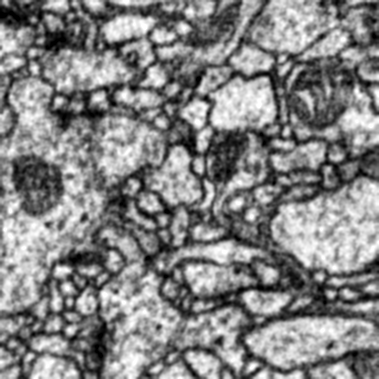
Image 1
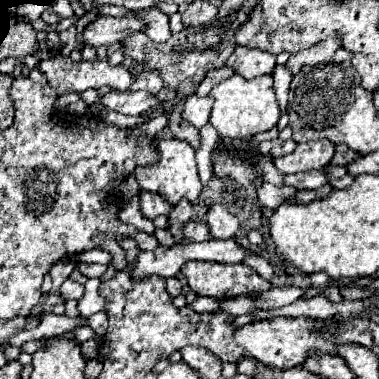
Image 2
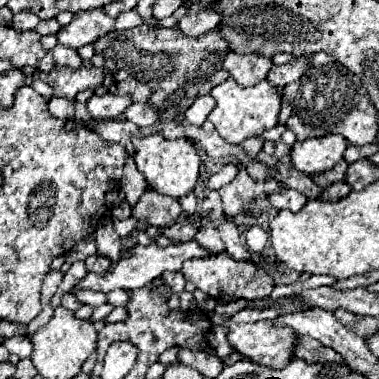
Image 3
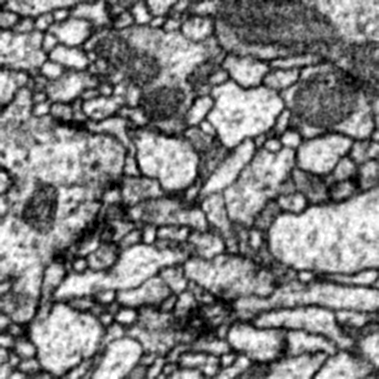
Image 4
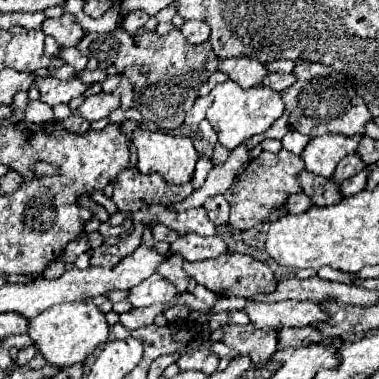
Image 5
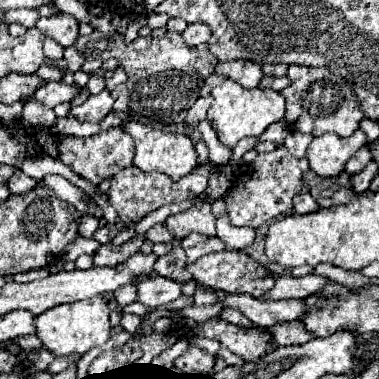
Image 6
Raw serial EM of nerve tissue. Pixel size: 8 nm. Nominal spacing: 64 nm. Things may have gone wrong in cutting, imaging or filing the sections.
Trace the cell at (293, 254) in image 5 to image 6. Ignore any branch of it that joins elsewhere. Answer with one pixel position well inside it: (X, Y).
(352, 236)

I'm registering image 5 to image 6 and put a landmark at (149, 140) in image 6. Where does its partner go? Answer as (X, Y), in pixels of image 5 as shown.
(149, 140)

